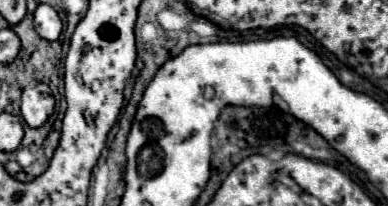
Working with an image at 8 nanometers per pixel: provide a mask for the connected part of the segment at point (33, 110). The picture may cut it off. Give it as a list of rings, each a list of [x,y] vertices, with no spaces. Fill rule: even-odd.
[[[33,84],[23,90],[21,96],[21,116],[31,126],[41,126],[53,114],[53,94],[47,84]]]

